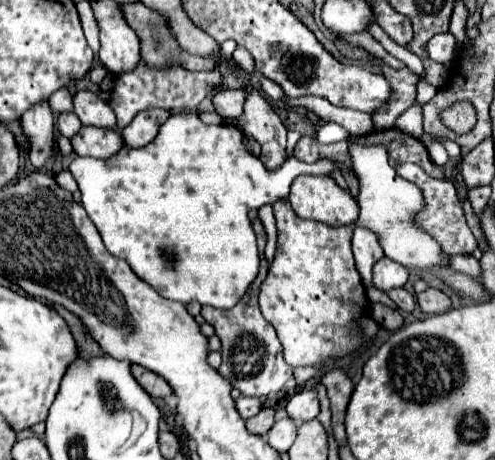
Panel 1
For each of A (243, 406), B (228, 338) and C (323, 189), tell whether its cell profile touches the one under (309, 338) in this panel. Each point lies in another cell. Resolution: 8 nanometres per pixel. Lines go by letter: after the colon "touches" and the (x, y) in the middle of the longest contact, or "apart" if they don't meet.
A: apart
B: touches (270, 322)
C: touches (315, 220)

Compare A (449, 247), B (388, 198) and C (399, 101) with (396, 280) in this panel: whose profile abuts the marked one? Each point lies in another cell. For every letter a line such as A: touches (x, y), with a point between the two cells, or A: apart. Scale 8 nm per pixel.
A: apart
B: touches (398, 262)
C: apart

